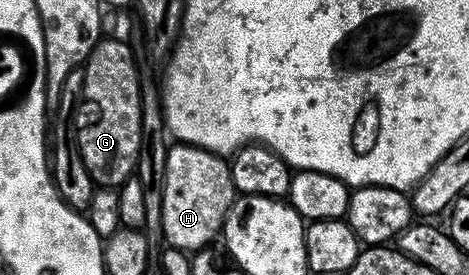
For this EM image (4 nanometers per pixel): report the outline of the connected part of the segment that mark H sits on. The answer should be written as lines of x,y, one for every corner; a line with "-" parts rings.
173,144
168,158
164,161
164,194
160,197
160,225
164,228
164,237
167,244
173,249
185,251
200,251
212,240
221,236
224,222
228,219
228,213
232,210
238,194
232,183
232,171
229,162
219,153
211,153
197,145

